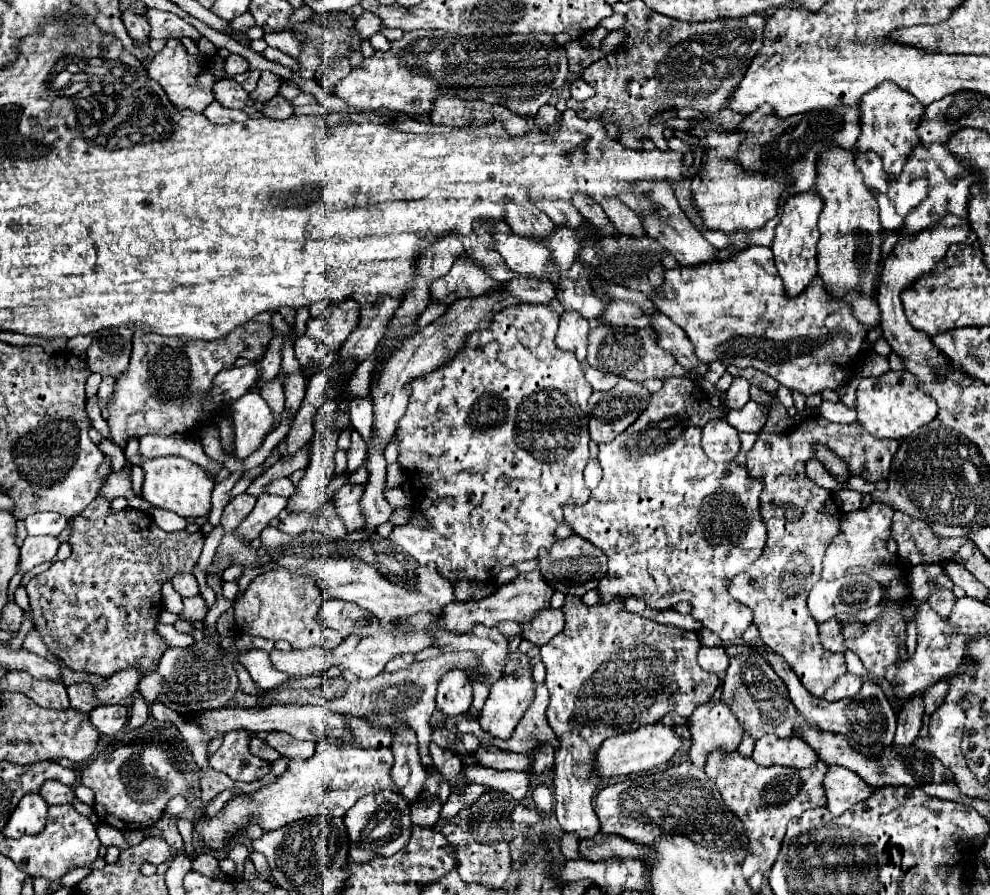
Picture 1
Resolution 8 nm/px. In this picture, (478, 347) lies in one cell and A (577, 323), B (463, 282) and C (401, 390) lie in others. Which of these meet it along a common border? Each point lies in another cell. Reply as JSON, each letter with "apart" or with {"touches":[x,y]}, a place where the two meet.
{"A":{"touches":[563,349]},"B":"apart","C":{"touches":[460,352]}}

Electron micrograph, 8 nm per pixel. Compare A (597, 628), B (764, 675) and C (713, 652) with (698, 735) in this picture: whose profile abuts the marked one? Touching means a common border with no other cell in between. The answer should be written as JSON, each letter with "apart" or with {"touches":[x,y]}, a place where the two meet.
{"A":{"touches":[699,705]},"B":{"touches":[733,714]},"C":"apart"}

